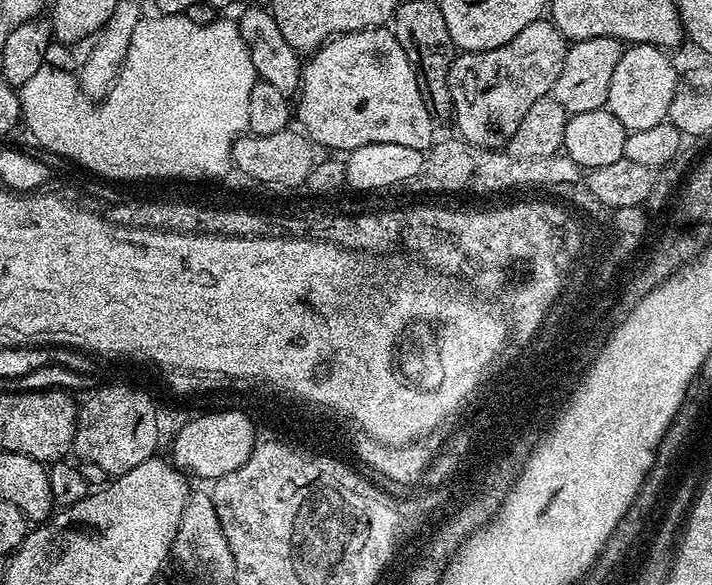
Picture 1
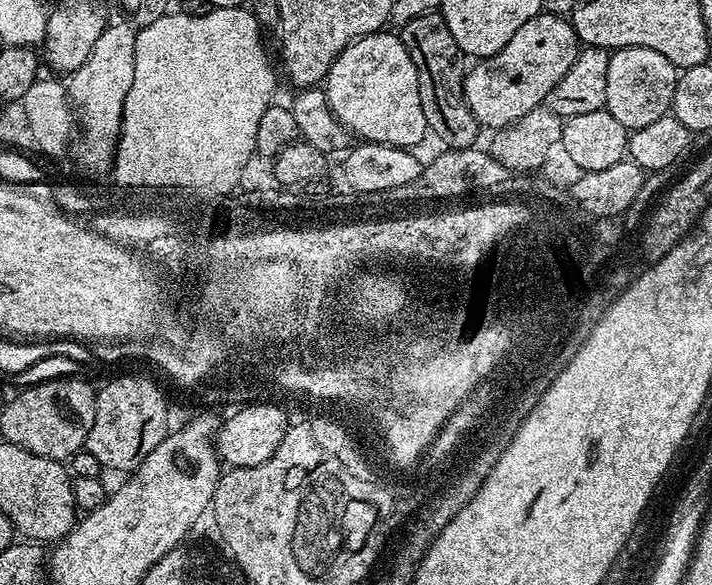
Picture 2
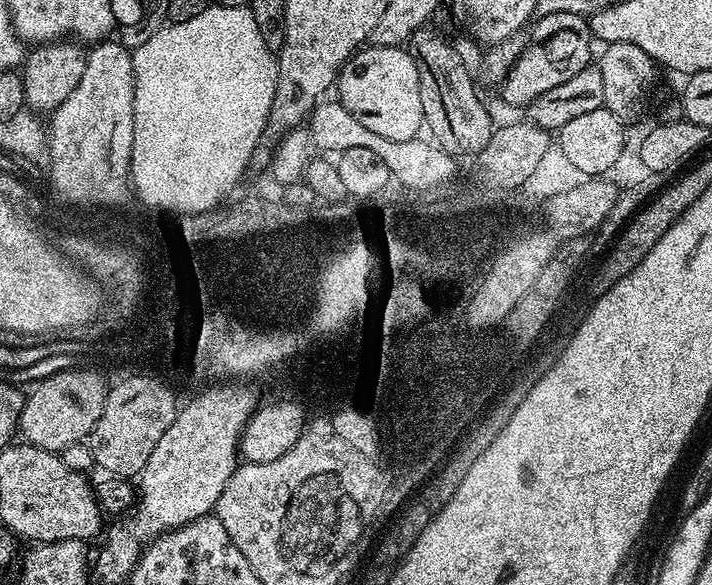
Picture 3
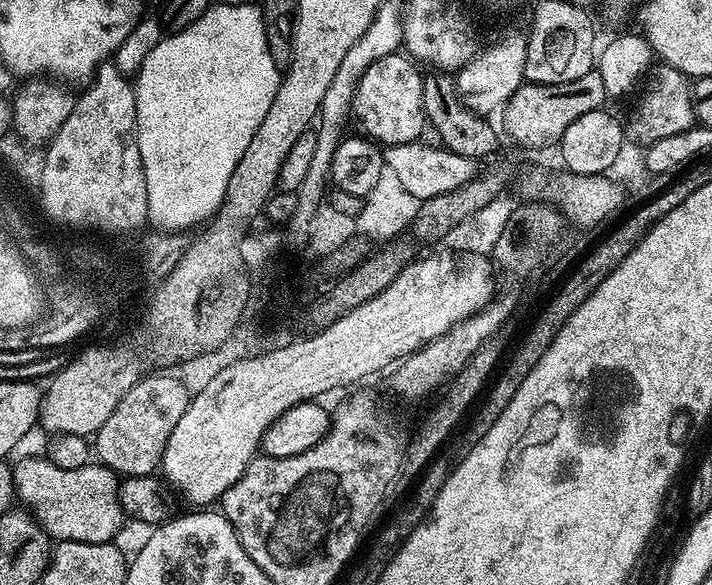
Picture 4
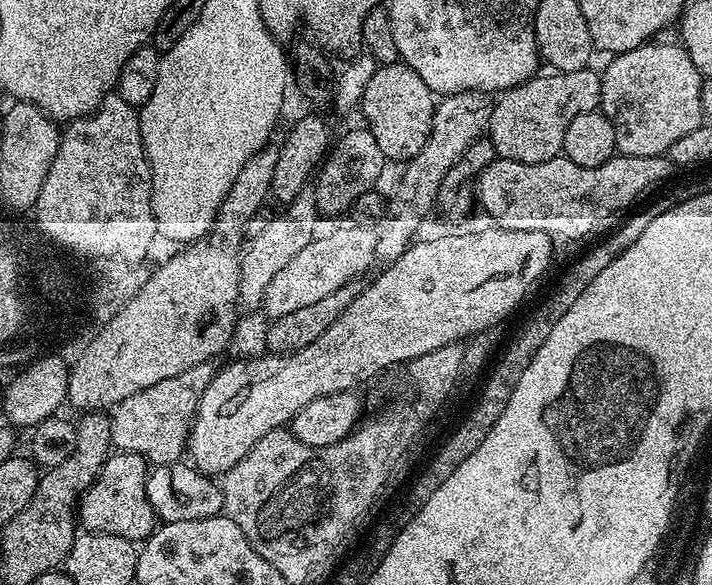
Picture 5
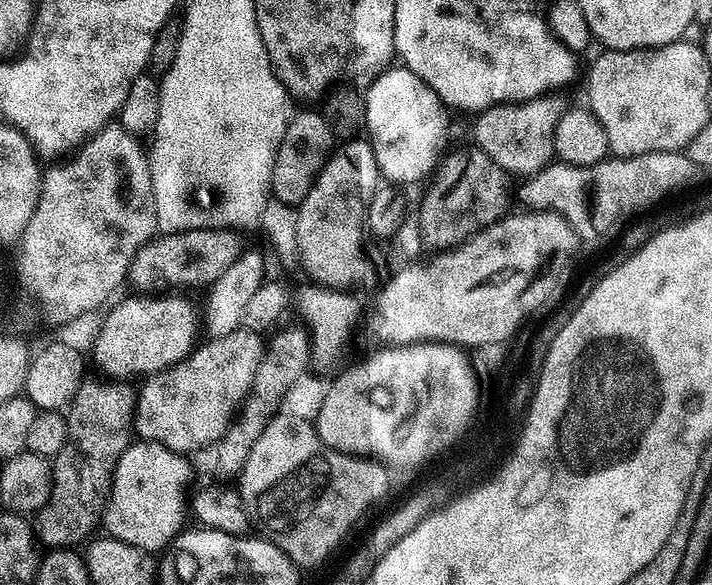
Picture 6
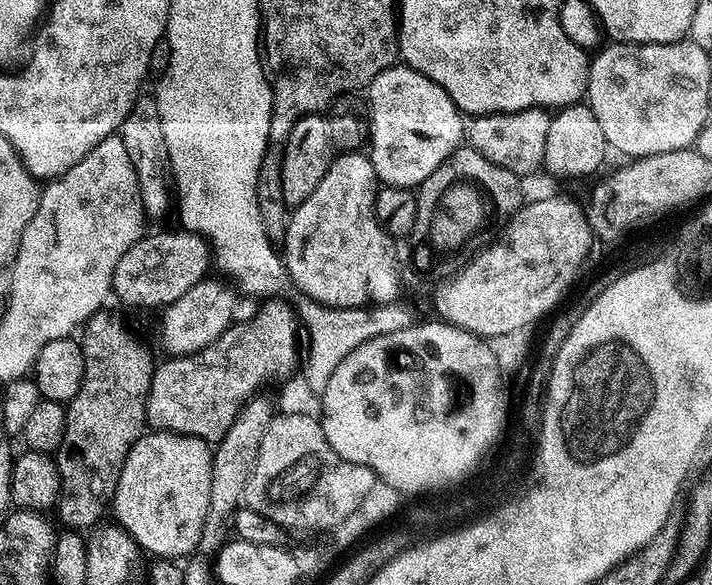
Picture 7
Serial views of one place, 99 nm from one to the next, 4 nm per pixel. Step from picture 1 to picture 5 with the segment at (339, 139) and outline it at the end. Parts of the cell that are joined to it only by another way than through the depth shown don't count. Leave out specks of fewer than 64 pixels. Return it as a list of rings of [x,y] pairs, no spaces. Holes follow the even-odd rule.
[[[403,62],[395,63],[388,64],[385,68],[384,65],[377,67],[374,78],[370,78],[370,86],[366,86],[366,94],[361,98],[359,107],[364,108],[363,123],[374,134],[378,150],[382,150],[389,161],[407,162],[426,145],[437,101],[415,70]]]

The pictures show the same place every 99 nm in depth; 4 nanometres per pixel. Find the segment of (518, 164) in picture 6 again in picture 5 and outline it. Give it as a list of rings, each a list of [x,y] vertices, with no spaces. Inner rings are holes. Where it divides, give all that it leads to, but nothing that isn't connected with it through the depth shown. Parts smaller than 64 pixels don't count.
[[[589,66],[573,72],[553,71],[552,76],[537,74],[525,84],[510,88],[493,103],[486,131],[497,157],[523,164],[546,162],[561,155],[566,130],[578,114],[594,112],[600,108],[602,98],[601,73]]]

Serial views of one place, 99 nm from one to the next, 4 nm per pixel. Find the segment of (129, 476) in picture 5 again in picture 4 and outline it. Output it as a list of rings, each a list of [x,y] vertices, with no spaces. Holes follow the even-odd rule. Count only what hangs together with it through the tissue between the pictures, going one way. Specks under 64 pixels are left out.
[[[47,458],[20,460],[14,464],[14,475],[17,497],[29,504],[27,507],[53,541],[107,544],[117,539],[115,536],[126,521],[120,504],[121,481],[105,464],[89,462],[78,470],[62,470]]]

